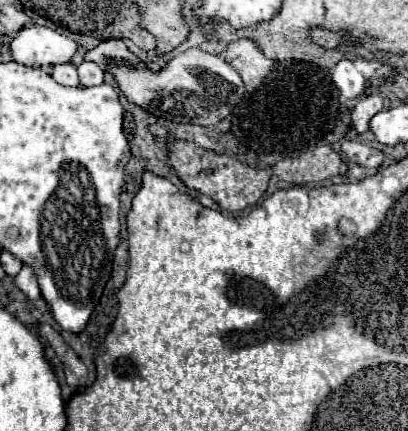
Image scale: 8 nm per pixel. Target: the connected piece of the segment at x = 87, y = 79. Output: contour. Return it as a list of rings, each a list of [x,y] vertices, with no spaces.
[[[81,62],[77,66],[79,70],[79,80],[81,80],[81,86],[97,86],[97,84],[103,84],[103,70],[93,64],[93,62]]]

